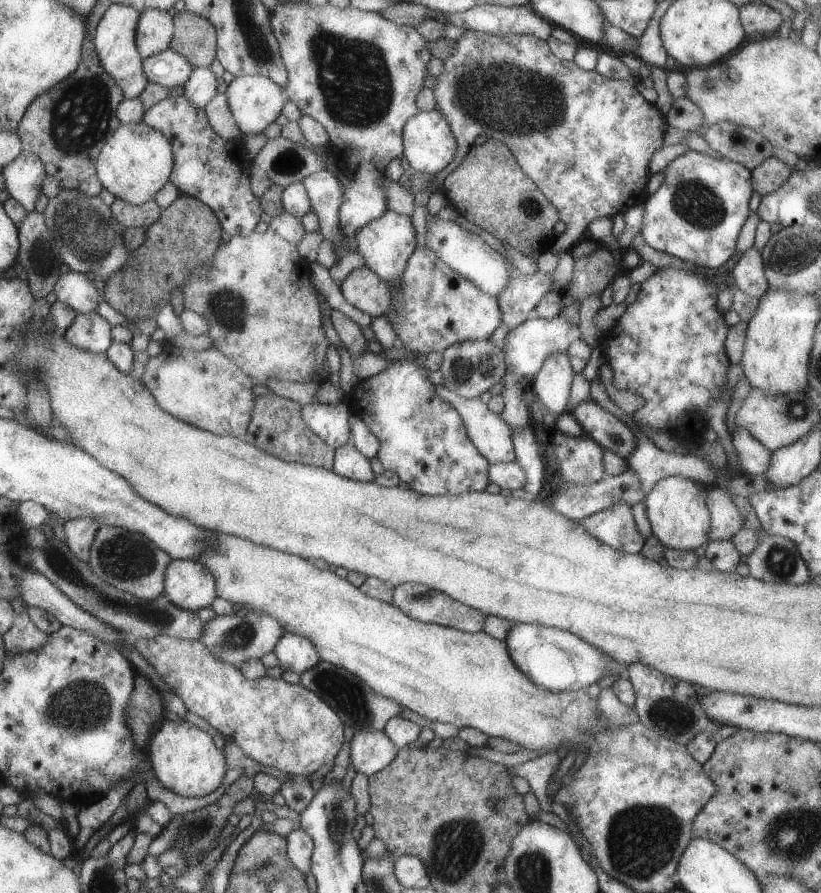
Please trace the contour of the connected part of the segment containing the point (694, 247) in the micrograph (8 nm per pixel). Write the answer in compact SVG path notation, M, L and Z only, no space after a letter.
M694 149L677 156L665 168L662 186L644 203L642 238L660 252L719 271L735 253L738 234L751 212L749 204L755 193L752 171Z

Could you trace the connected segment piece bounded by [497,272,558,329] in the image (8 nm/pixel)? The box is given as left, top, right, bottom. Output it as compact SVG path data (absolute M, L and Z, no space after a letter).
M516 272L510 278L508 286L497 296L498 304L502 312L502 323L511 329L533 317L532 311L542 300L544 294L558 291L552 286L550 274L536 272L525 275Z

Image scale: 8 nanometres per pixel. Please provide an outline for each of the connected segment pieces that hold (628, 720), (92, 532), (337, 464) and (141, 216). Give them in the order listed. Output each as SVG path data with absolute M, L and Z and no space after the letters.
M611 688L601 689L598 712L602 714L604 724L611 724L612 727L631 725L640 720L636 708L620 702Z
M76 518L64 523L66 544L82 562L89 562L92 542L101 526L92 518Z
M353 441L346 442L344 446L335 449L333 471L355 481L369 483L375 480L370 460L356 448Z
M115 198L111 205L112 214L118 224L127 228L147 228L162 214L160 205L154 200L149 200L141 205L133 205L121 198Z

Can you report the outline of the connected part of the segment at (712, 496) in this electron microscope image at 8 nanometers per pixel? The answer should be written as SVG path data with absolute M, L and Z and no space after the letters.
M707 488L706 504L711 516L710 541L730 541L736 532L746 527L744 516L732 502L732 496L734 494L726 488Z

